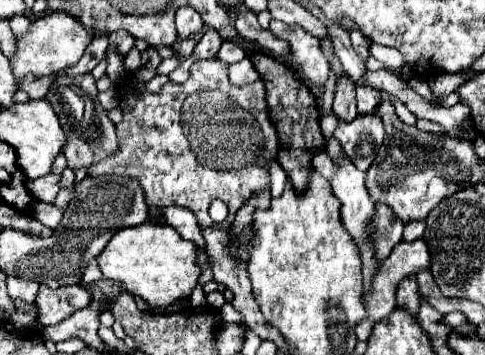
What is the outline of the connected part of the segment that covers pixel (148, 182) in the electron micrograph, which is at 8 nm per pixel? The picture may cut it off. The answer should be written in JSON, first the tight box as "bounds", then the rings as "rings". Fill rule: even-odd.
{"bounds":[88,58,278,228],"rings":[[[210,58],[198,60],[190,68],[190,78],[182,84],[166,82],[160,94],[146,94],[144,84],[140,84],[132,74],[120,78],[120,98],[128,102],[124,108],[124,120],[116,124],[116,134],[120,142],[120,152],[88,168],[88,176],[94,180],[106,180],[112,176],[138,180],[144,190],[148,206],[184,206],[194,212],[202,228],[228,228],[234,220],[236,210],[252,198],[256,192],[262,192],[270,184],[270,162],[278,154],[278,130],[268,114],[266,88],[262,80],[256,80],[250,86],[238,88],[228,80],[228,62]],[[214,198],[220,198],[228,206],[228,218],[224,222],[212,222],[208,206]]]}

